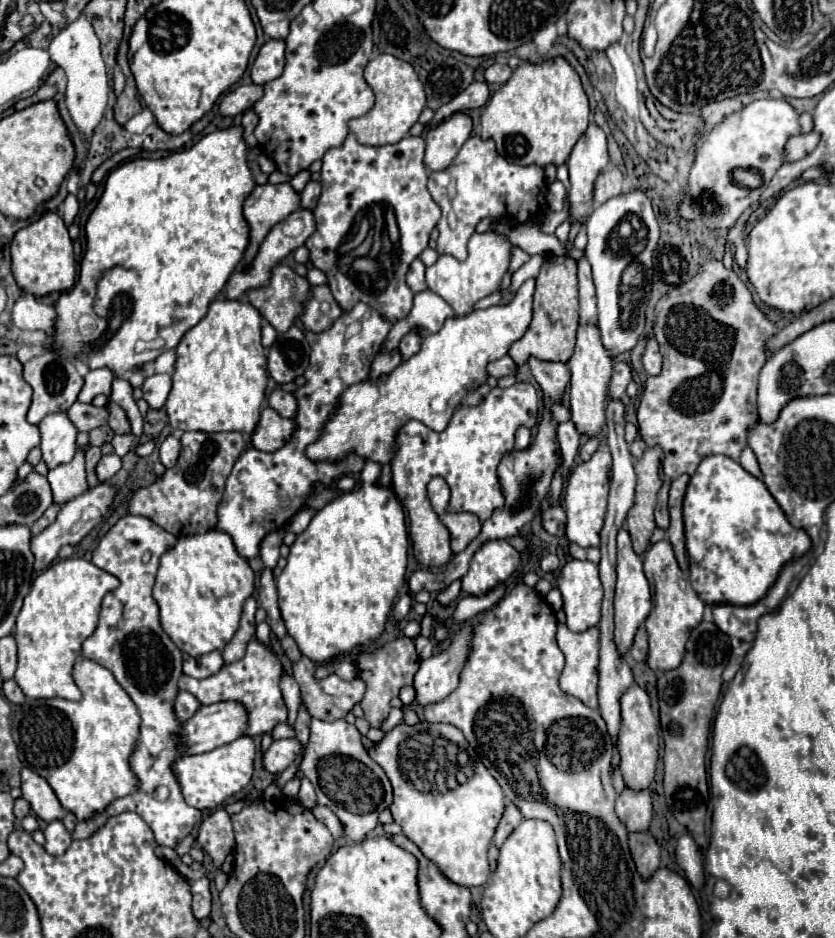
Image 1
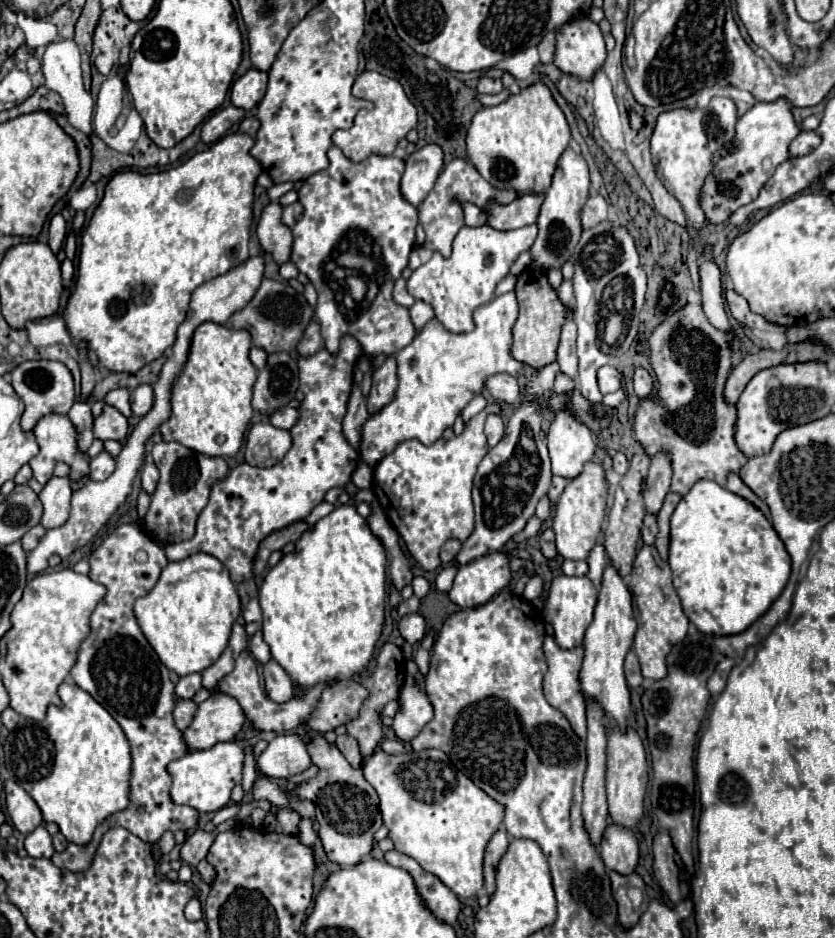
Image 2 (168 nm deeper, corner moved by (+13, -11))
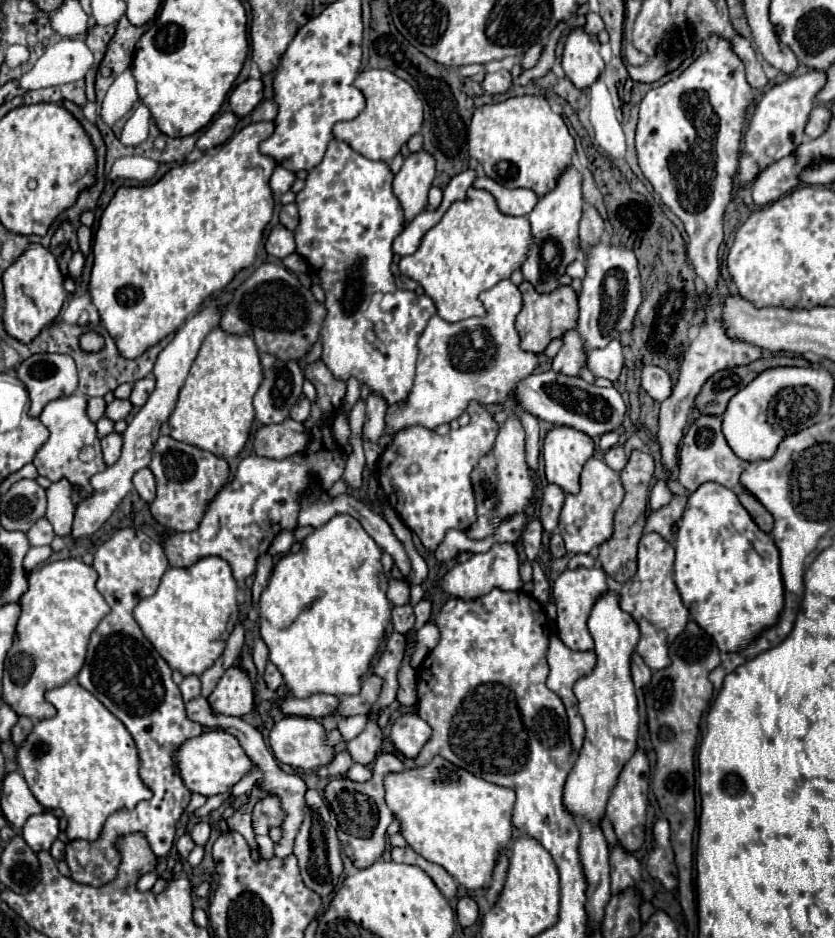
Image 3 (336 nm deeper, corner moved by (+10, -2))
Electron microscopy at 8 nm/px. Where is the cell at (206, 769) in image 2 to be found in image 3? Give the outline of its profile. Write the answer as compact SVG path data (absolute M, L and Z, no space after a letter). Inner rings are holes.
M209 729L199 737L185 741L175 751L175 765L187 789L193 793L201 793L205 797L225 793L229 787L233 787L241 777L245 777L253 769L253 761L245 755L239 741L221 729Z

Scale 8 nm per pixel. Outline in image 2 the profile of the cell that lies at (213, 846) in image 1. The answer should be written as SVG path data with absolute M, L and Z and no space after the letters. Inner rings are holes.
M194 830L186 842L182 844L180 856L184 862L188 862L190 866L196 866L200 860L204 860L210 852L210 846L214 844L214 834L206 832L206 830Z

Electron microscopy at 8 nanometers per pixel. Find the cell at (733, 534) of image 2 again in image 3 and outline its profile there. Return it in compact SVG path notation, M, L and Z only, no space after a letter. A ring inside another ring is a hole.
M705 483L701 485L695 493L689 495L683 519L679 521L679 531L677 531L677 541L675 541L675 551L677 551L677 559L675 559L675 585L681 593L681 599L685 603L685 607L689 609L691 617L715 639L717 647L721 653L741 653L741 647L745 647L745 643L749 643L749 639L753 639L753 635L757 635L757 631L761 631L761 627L773 627L773 623L777 623L777 619L781 617L781 607L783 607L783 581L781 581L781 571L779 571L779 551L773 543L773 539L763 533L751 519L751 515L743 509L743 505L739 503L737 495L731 489L721 487L719 483Z

